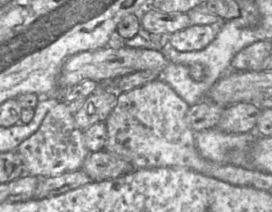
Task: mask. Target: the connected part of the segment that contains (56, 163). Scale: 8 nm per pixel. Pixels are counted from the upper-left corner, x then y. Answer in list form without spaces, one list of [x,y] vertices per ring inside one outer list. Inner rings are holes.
[[[61,101],[46,114],[38,130],[17,148],[25,174],[45,178],[80,170],[90,152],[84,144],[83,132],[77,127],[68,104]]]

